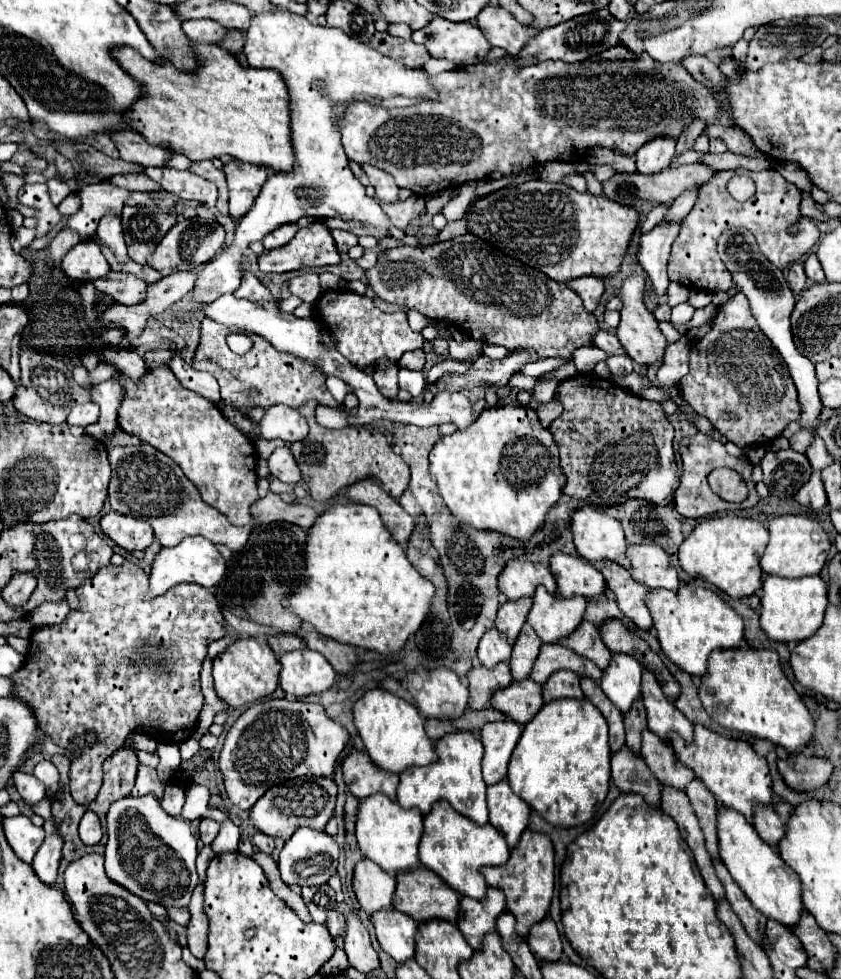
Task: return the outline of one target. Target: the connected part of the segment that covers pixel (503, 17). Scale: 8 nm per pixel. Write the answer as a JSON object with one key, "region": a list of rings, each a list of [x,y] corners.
{"region":[[[487,4],[479,12],[477,24],[479,24],[479,28],[483,28],[491,46],[499,46],[507,54],[513,54],[513,56],[517,56],[521,52],[521,48],[527,44],[527,40],[531,40],[531,38],[535,38],[535,34],[539,34],[537,28],[517,22],[511,12],[507,12],[501,6],[491,6],[491,4]]]}

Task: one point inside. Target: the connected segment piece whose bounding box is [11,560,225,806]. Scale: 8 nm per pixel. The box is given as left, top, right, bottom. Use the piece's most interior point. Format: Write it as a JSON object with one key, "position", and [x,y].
{"position":[122,662]}

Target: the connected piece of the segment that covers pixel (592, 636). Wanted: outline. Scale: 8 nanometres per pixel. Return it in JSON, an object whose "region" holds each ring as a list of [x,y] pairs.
{"region":[[[583,620],[583,624],[567,640],[559,640],[559,644],[567,646],[569,650],[577,652],[579,656],[585,656],[587,660],[595,662],[601,670],[605,670],[611,664],[611,652],[603,644],[599,628],[591,622]]]}

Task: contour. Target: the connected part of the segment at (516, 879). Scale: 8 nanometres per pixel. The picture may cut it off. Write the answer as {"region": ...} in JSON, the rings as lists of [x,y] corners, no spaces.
{"region":[[[523,832],[523,840],[519,840],[519,848],[511,852],[511,858],[505,866],[499,868],[483,868],[483,876],[489,886],[503,890],[507,896],[507,910],[513,912],[517,920],[517,934],[525,940],[529,936],[531,926],[539,924],[547,918],[551,898],[553,898],[553,846],[545,834],[539,832]]]}

